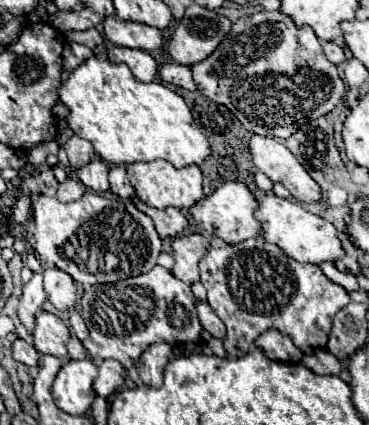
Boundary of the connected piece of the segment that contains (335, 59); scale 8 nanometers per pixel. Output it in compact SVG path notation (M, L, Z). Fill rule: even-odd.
M324 41L322 43L322 47L324 47L324 53L326 53L326 57L332 61L332 63L342 63L344 59L346 59L346 55L344 55L344 49L342 47L338 47L336 43L330 43L330 41Z

